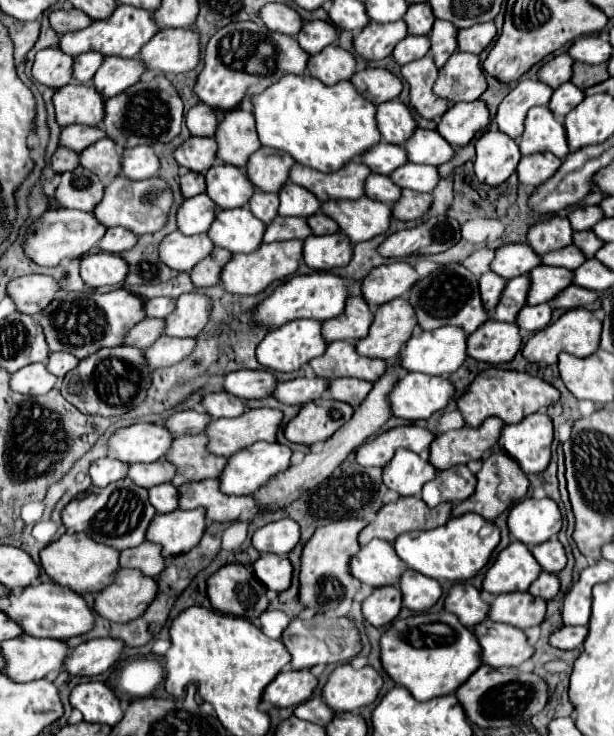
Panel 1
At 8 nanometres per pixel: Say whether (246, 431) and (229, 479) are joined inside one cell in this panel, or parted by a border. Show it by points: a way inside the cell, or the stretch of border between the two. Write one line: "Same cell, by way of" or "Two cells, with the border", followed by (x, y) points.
Two cells, with the border (227, 458), (234, 455), (237, 451), (243, 450), (243, 447), (251, 446), (259, 441), (276, 442)

